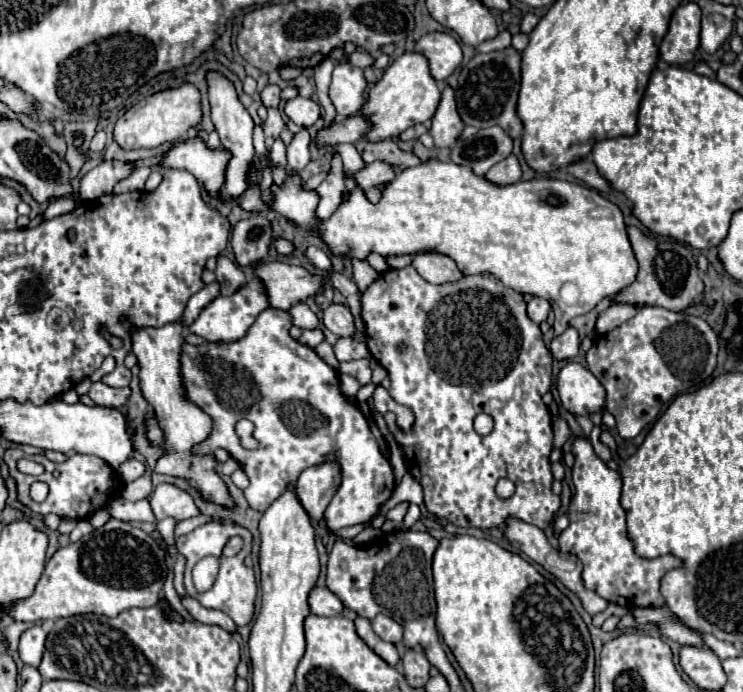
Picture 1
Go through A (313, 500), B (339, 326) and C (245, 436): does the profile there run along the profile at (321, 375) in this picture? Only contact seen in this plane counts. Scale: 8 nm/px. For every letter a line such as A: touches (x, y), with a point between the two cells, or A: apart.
A: touches (337, 487)
B: apart
C: touches (253, 434)

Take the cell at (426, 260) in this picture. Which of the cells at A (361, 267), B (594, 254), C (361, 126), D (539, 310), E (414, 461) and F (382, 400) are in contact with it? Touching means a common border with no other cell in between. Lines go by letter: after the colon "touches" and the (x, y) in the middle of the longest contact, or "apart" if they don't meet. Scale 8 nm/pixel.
A: apart
B: touches (445, 255)
C: apart
D: apart
E: touches (429, 281)
F: apart

